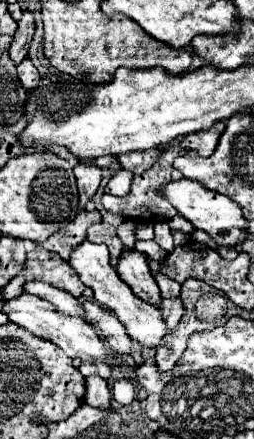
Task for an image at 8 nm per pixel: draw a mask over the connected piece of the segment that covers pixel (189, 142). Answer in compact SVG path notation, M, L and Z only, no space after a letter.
M220 121L220 123L216 123L214 127L202 131L202 133L190 133L190 135L186 135L186 137L180 141L180 147L184 147L184 149L194 149L194 151L198 151L202 157L208 157L208 155L214 153L216 145L218 145L218 139L220 139L220 135L222 135L222 131L224 131L224 127L226 127L226 123Z

